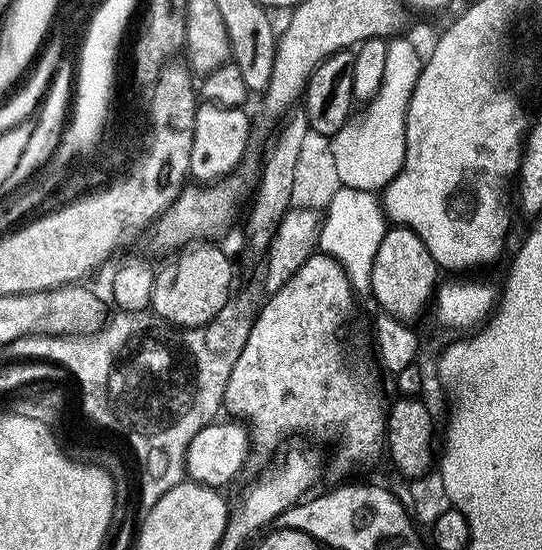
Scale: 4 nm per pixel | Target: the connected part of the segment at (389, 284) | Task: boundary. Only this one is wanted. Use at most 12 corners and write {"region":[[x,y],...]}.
{"region":[[387,228],[369,292],[410,323],[429,301],[438,264],[411,229]]}

